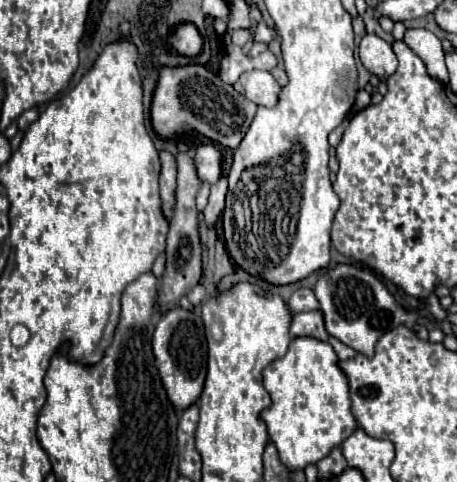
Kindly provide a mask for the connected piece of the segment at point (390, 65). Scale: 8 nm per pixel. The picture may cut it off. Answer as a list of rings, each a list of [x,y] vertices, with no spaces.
[[[366,34],[360,42],[360,60],[374,76],[390,76],[396,72],[398,58],[392,44],[376,34]]]

